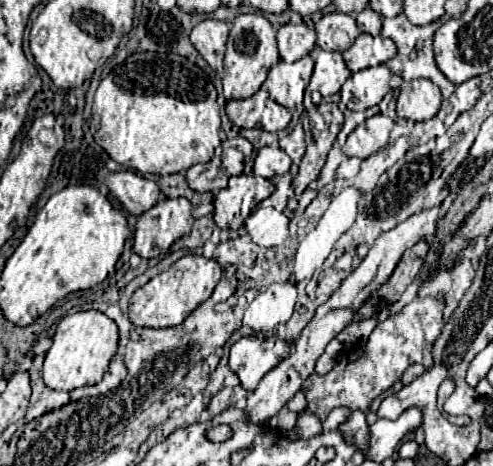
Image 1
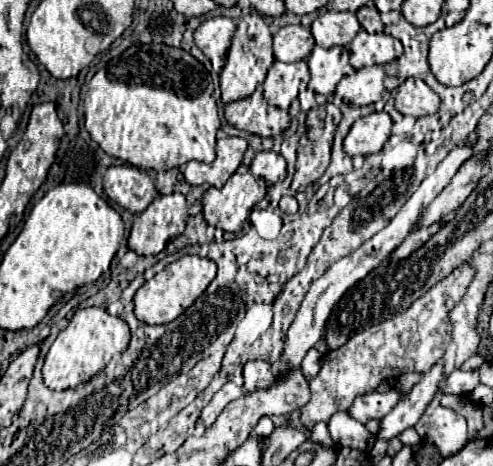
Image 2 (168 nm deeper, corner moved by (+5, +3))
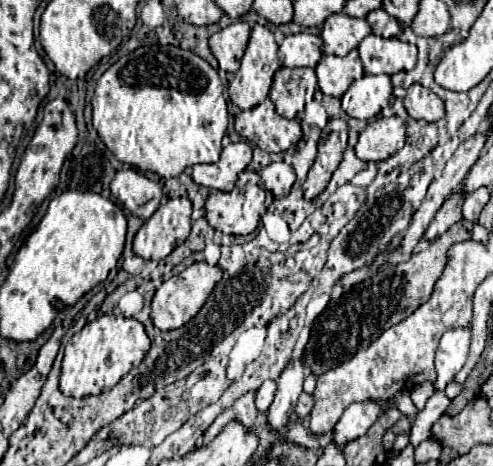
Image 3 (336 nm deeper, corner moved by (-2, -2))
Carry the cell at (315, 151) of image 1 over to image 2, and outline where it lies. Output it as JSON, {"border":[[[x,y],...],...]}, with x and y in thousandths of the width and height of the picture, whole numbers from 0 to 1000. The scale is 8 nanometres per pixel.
{"border":[[[677,223],[633,232],[621,253],[621,296],[609,300],[592,408],[609,412],[641,391],[669,352],[669,313],[694,245]]]}

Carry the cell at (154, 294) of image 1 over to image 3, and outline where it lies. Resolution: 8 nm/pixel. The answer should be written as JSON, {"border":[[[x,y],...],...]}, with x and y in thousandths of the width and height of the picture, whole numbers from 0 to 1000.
{"border":[[[404,560],[404,564],[391,564],[387,573],[379,573],[363,594],[347,594],[343,603],[335,603],[318,620],[310,650],[306,650],[306,663],[310,663],[306,685],[310,685],[314,702],[327,710],[347,710],[347,706],[363,706],[375,693],[383,693],[404,672],[404,663],[416,655],[420,637],[428,633],[432,616],[444,599],[448,599],[444,573],[428,573],[416,560]]]}

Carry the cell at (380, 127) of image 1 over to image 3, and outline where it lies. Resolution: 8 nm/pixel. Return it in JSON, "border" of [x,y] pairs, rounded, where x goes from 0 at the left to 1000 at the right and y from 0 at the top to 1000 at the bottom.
{"border":[[[805,247],[748,260],[740,281],[728,290],[720,328],[736,345],[777,345],[805,328],[822,311],[822,260]]]}

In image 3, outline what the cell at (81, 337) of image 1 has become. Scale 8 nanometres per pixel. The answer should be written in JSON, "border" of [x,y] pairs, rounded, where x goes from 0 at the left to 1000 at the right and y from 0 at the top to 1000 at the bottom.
{"border":[[[237,676],[197,680],[193,689],[176,693],[164,710],[156,710],[132,740],[120,835],[136,852],[176,852],[221,839],[245,818],[249,805],[258,805],[294,770],[302,745],[306,727],[294,715],[290,693],[282,693],[278,685]]]}

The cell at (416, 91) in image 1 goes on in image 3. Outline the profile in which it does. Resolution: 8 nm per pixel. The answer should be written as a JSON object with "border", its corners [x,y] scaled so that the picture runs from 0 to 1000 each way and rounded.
{"border":[[[838,178],[826,191],[822,234],[838,255],[862,255],[862,260],[890,260],[903,247],[899,217],[874,191],[850,178]]]}

